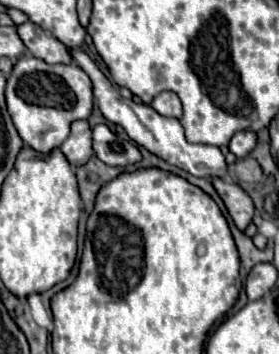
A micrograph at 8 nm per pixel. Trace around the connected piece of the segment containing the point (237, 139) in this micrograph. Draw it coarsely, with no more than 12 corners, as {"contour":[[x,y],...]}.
{"contour":[[237,131],[229,141],[231,153],[249,155],[257,137],[253,131]]}

